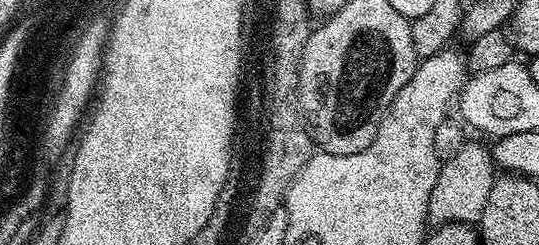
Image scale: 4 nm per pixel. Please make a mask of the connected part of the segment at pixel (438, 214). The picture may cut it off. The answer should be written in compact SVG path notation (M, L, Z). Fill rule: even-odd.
M464 141L462 148L440 165L437 184L433 184L433 192L429 196L428 219L435 224L478 223L496 177L497 167L490 149L479 142Z

